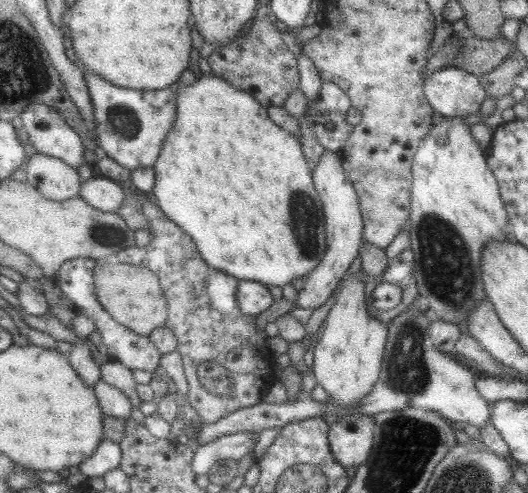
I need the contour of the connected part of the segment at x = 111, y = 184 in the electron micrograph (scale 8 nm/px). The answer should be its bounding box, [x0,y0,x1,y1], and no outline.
[77,177,125,213]

